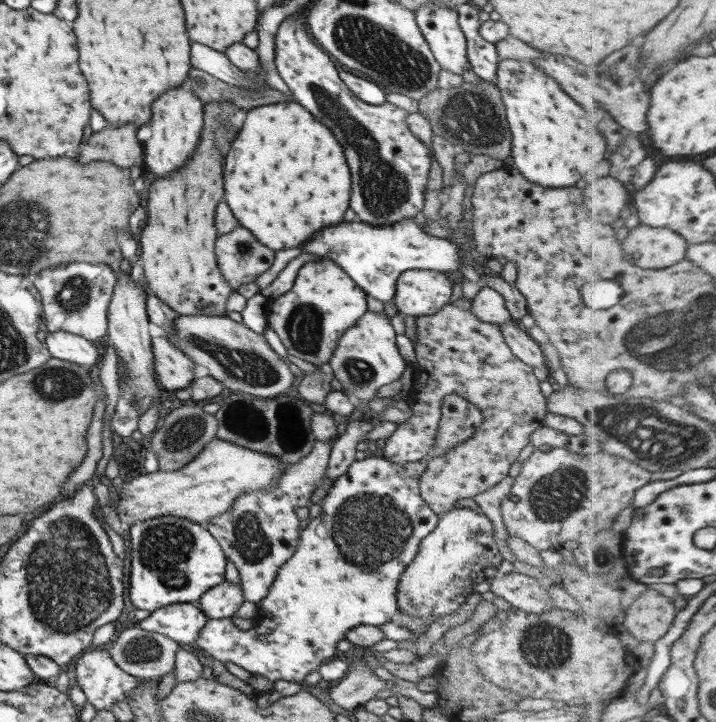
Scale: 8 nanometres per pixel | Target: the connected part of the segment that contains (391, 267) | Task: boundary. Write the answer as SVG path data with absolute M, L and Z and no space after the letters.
M404 217L400 222L389 225L374 226L360 220L342 221L338 226L330 226L316 232L308 242L302 246L303 252L316 254L323 259L334 261L366 294L380 300L383 303L393 301L398 277L405 270L435 270L446 274L446 272L456 272L460 268L460 252L454 243L449 243L446 239L435 238L427 234L416 224L415 217Z

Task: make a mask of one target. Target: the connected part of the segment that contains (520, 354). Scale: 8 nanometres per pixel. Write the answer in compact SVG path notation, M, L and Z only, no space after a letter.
M503 322L498 325L516 358L532 368L540 368L545 364L540 344L524 328L519 327L517 322Z

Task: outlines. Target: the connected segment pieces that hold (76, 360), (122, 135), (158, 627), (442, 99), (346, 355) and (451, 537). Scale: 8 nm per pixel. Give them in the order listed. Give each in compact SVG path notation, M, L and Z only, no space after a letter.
M48 332L46 348L51 356L66 362L93 368L97 363L98 351L93 341L71 332Z
M124 124L120 128L106 126L104 130L94 132L86 140L86 144L81 141L79 148L80 146L84 146L82 152L78 152L80 164L90 164L94 160L102 160L102 162L112 162L118 168L134 168L134 166L140 166L144 162L144 158L142 158L142 146L136 140L136 124Z
M179 602L151 612L146 619L137 622L136 626L163 634L184 646L192 644L198 638L207 619L199 602Z
M480 78L476 84L463 81L456 88L432 90L418 101L418 111L429 120L433 135L445 138L458 151L468 152L471 156L486 154L496 160L504 160L511 155L507 112L500 90L492 81Z
M367 309L354 326L348 327L341 334L338 346L326 367L332 370L334 378L341 382L344 392L350 396L355 406L355 416L362 419L373 419L374 415L368 407L368 401L376 396L376 392L382 386L398 380L408 367L406 359L400 354L398 335L390 320L387 315L380 315Z
M456 508L440 516L436 528L420 543L416 556L404 570L396 593L399 611L413 617L442 616L451 611L460 610L466 602L467 595L476 592L474 588L485 580L498 575L500 562L503 560L494 539L494 528L484 514L478 514L468 508Z

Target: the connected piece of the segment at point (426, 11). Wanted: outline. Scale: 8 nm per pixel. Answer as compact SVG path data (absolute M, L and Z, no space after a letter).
M424 5L414 14L417 26L441 68L460 75L470 68L467 40L460 29L456 9Z

